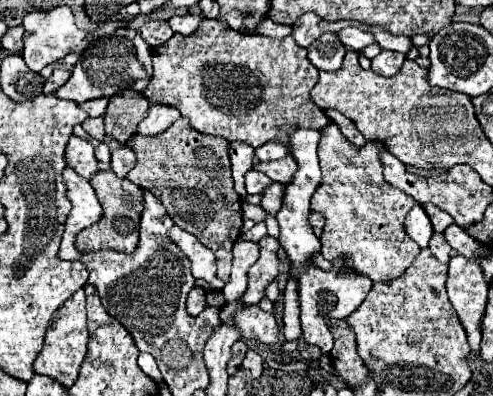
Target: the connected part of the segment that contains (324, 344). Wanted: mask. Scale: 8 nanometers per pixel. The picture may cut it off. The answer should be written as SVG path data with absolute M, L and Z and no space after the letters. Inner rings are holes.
M298 129L292 137L292 155L298 161L298 173L294 175L294 181L286 185L286 197L276 213L278 225L280 225L280 245L288 253L290 259L290 277L294 277L298 285L298 297L300 297L300 323L302 323L302 337L310 345L318 345L324 355L328 355L334 347L334 337L330 333L330 319L346 319L368 295L372 289L372 281L367 277L356 273L348 275L347 270L352 269L346 263L334 261L330 271L318 269L314 265L314 257L320 253L320 239L314 235L314 229L308 221L312 209L310 199L314 191L318 189L322 181L320 165L318 165L318 143L320 143L320 131L310 129Z

